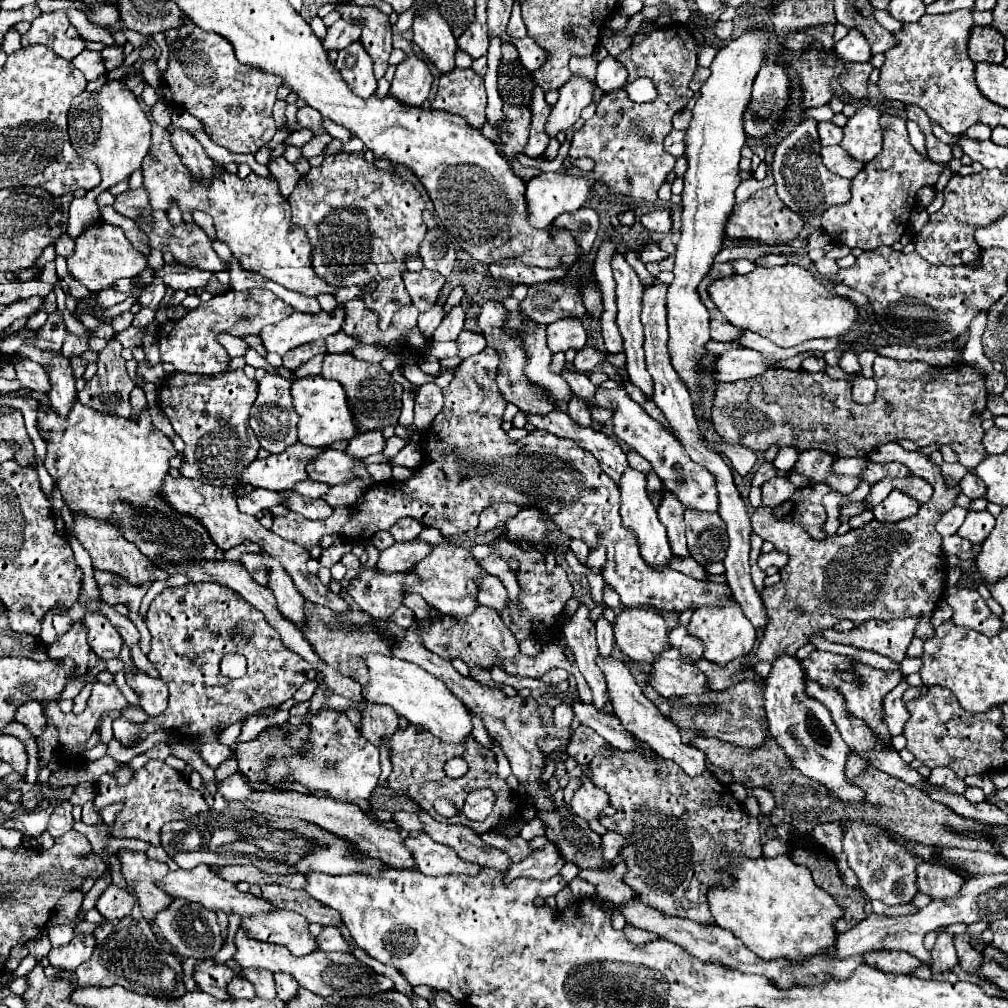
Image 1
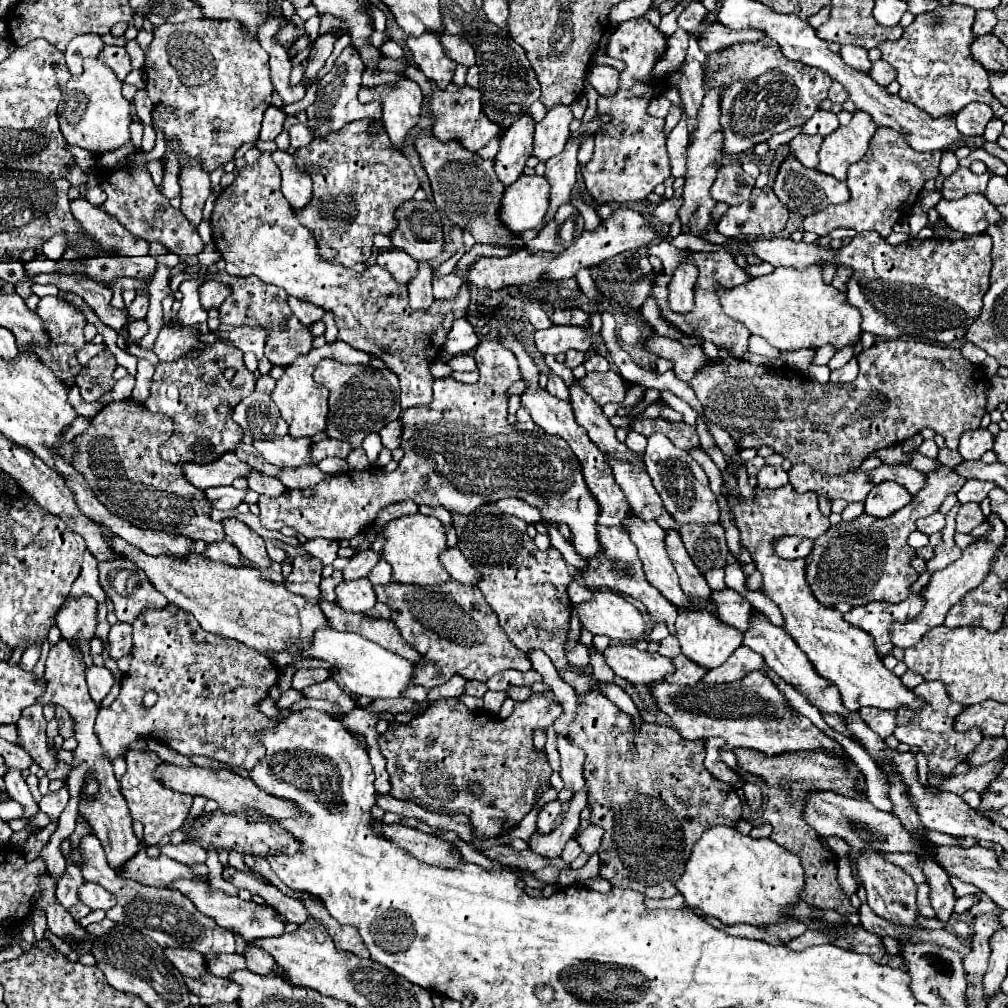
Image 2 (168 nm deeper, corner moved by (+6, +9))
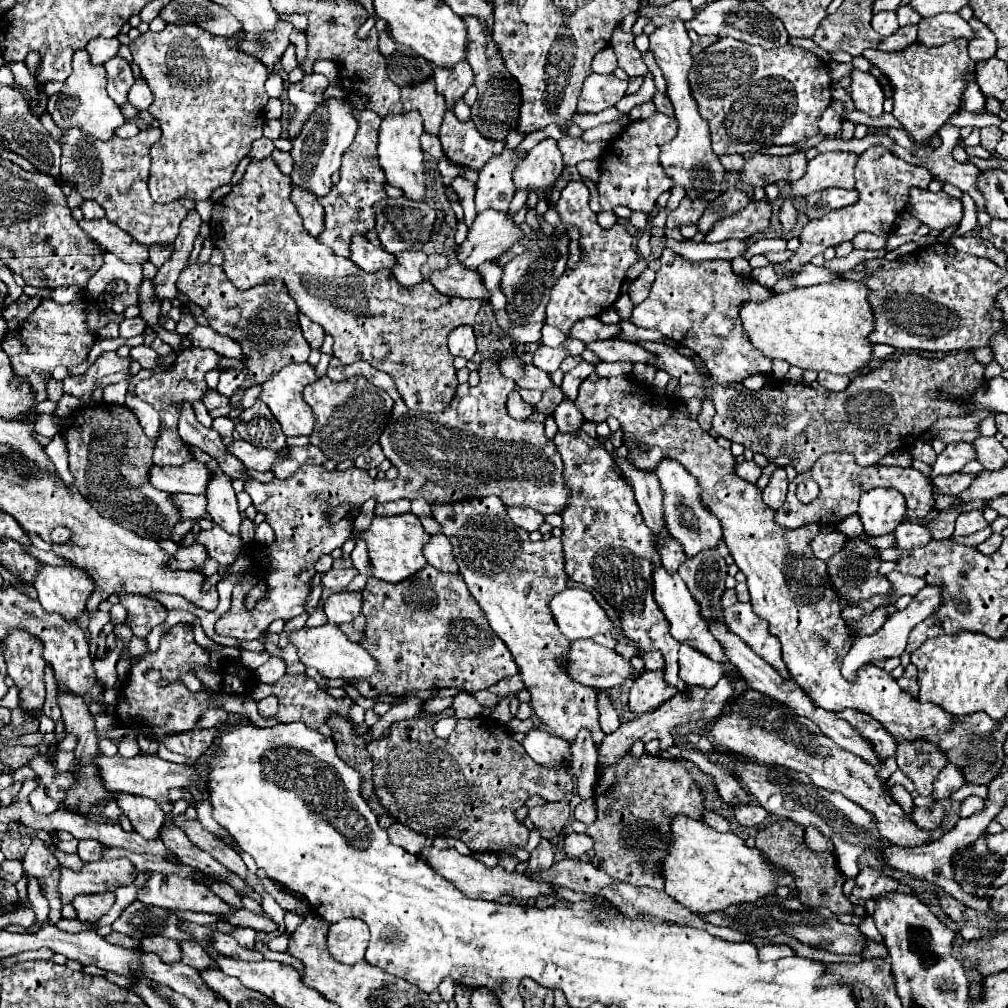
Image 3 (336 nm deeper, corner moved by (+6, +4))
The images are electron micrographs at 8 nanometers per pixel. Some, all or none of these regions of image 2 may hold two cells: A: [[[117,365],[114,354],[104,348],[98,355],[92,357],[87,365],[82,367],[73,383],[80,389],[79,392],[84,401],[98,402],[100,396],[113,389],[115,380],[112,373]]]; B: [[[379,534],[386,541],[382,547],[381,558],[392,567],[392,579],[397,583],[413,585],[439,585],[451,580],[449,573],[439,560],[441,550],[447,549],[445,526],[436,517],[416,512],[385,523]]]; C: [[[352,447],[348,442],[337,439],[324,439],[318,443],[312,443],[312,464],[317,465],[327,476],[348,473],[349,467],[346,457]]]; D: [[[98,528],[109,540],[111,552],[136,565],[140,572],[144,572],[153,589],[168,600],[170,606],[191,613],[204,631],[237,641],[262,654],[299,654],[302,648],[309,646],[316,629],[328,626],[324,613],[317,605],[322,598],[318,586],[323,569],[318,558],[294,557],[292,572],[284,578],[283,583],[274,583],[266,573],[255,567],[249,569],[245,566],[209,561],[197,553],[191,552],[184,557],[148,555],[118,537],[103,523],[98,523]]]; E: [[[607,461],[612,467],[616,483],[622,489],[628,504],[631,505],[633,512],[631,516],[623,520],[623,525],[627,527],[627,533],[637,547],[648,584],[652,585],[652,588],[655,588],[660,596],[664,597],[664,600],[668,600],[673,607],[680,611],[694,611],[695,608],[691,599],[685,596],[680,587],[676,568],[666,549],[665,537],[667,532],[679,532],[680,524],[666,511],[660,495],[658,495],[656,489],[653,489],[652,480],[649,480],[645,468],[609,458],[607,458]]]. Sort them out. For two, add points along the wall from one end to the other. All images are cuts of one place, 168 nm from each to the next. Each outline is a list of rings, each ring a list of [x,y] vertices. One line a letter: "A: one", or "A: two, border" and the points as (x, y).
A: one
B: one
C: two, border (345, 459), (337, 456), (327, 456), (317, 465)
D: two, border (283, 583), (291, 592), (298, 593), (308, 602), (316, 603)
E: two, border (632, 512), (642, 520), (656, 523), (666, 532)

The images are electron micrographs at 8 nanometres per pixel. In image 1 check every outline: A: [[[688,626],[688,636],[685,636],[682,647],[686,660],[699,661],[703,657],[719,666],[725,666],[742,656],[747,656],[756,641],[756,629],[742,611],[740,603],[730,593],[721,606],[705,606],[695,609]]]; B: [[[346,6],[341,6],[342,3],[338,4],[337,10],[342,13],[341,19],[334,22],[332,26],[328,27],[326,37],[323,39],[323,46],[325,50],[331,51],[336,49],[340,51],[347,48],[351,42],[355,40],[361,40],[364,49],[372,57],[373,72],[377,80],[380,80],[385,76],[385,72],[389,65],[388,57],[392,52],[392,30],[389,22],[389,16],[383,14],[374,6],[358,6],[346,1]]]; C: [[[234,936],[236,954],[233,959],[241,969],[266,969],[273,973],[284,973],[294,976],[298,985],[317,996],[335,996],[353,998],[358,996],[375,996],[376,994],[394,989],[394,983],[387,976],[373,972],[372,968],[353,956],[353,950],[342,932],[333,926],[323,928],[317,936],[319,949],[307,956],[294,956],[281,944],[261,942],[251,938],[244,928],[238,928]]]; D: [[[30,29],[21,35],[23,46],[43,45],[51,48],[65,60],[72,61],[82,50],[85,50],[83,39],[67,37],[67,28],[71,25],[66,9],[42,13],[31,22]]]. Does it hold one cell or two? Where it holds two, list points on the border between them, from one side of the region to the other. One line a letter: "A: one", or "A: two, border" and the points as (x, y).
A: two, border (689, 635), (696, 635), (703, 642), (703, 656)
B: two, border (341, 19), (352, 20), (358, 18), (362, 22), (359, 39)
C: two, border (319, 949), (345, 952), (352, 955)
D: one

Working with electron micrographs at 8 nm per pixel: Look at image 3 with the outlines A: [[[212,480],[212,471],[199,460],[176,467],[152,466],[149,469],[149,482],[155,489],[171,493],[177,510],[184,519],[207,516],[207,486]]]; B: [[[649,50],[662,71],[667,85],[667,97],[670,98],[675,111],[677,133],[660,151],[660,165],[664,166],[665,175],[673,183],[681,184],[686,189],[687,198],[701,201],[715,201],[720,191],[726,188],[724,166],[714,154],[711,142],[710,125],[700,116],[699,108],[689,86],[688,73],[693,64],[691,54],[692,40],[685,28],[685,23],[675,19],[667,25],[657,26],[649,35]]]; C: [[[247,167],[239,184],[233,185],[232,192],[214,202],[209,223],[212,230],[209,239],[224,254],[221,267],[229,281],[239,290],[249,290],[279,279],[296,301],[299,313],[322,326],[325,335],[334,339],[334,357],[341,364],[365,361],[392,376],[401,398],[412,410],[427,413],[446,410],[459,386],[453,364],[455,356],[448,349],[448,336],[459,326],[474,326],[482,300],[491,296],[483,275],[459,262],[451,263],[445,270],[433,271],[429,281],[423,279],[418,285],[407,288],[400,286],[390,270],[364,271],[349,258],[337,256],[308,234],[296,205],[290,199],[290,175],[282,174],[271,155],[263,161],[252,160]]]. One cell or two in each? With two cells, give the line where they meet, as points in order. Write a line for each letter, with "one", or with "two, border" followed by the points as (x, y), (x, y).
A: two, border (173, 494), (186, 492), (204, 495)
B: one
C: two, border (430, 280), (441, 293), (464, 298), (478, 298), (481, 301)

